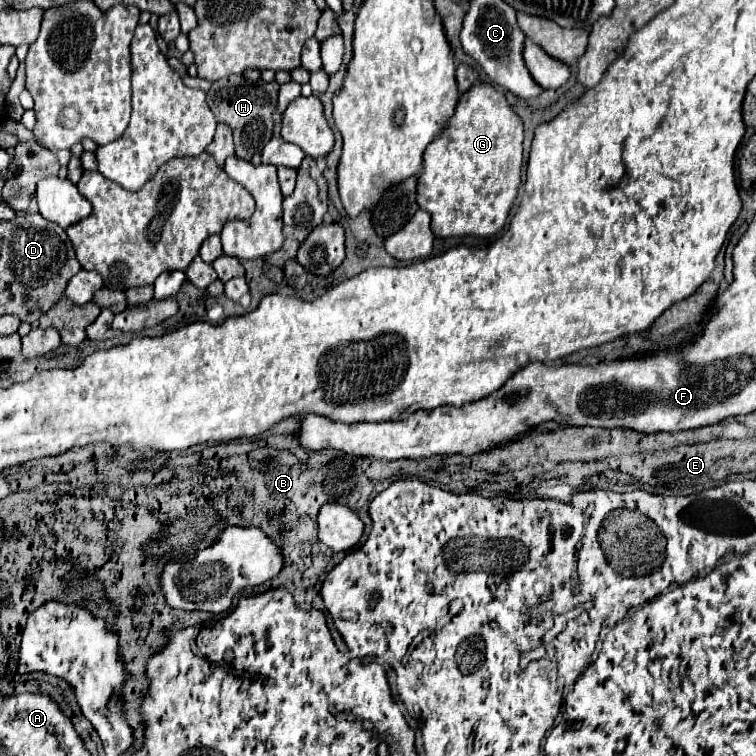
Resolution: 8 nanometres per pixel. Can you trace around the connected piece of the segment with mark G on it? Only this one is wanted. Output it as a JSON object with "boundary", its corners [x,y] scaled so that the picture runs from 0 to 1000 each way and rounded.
{"boundary":[[[630,110],[608,126],[603,149],[595,157],[593,171],[561,200],[561,221],[550,247],[550,269],[556,276],[563,276],[563,282],[569,282],[569,300],[579,316],[614,311],[651,313],[664,306],[690,242],[690,181],[688,155],[675,144],[667,126],[659,123],[651,112]]]}

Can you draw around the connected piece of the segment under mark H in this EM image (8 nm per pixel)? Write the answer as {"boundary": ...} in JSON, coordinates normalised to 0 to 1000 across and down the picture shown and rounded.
{"boundary":[[[291,104],[283,107],[275,120],[275,142],[280,144],[286,160],[299,163],[310,173],[310,192],[312,205],[323,213],[331,213],[336,202],[347,200],[347,192],[357,187],[362,171],[362,147],[365,147],[365,128],[368,118],[365,110],[347,110],[347,107],[312,107],[312,104]]]}

